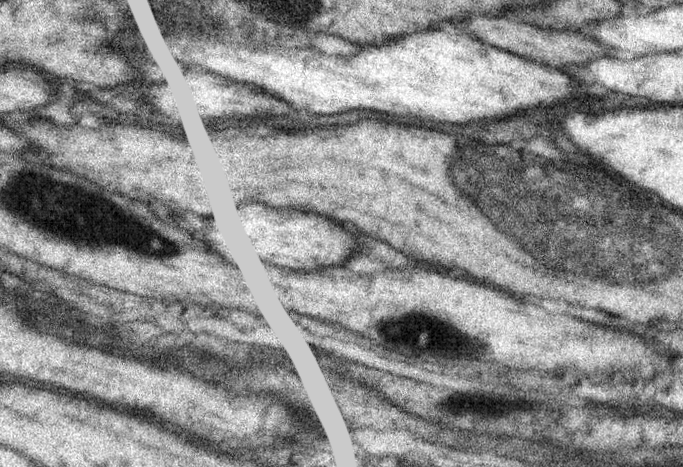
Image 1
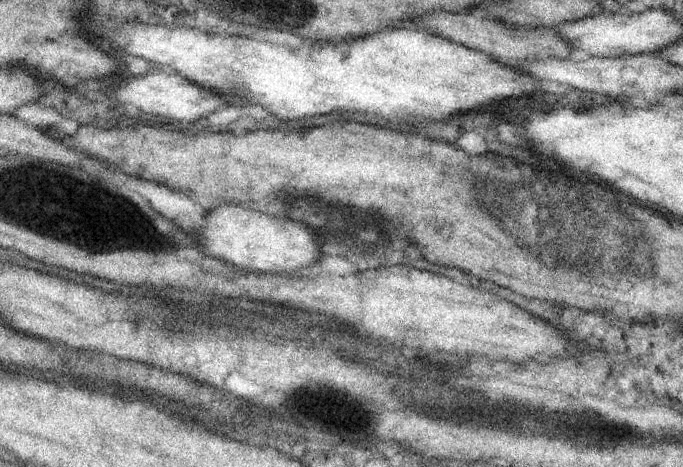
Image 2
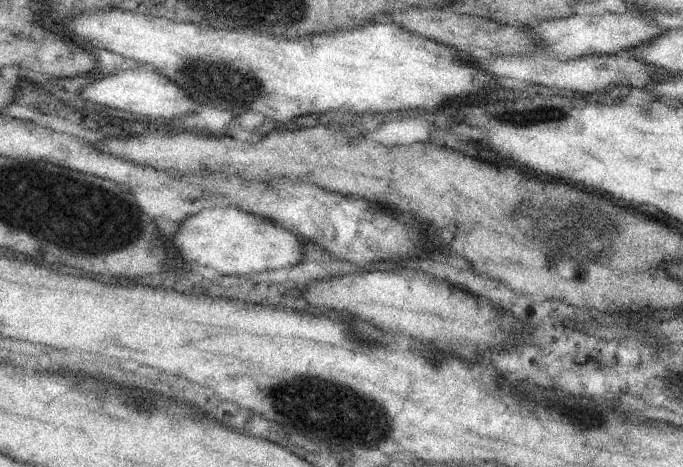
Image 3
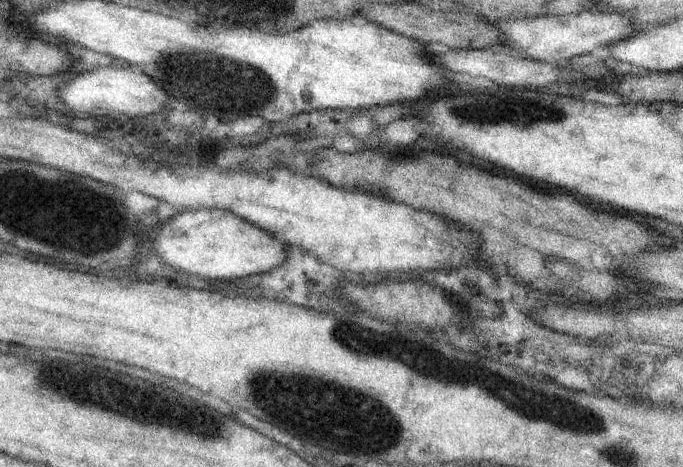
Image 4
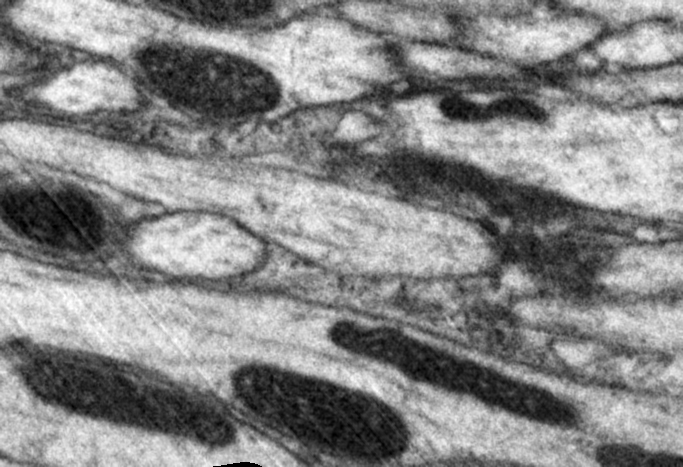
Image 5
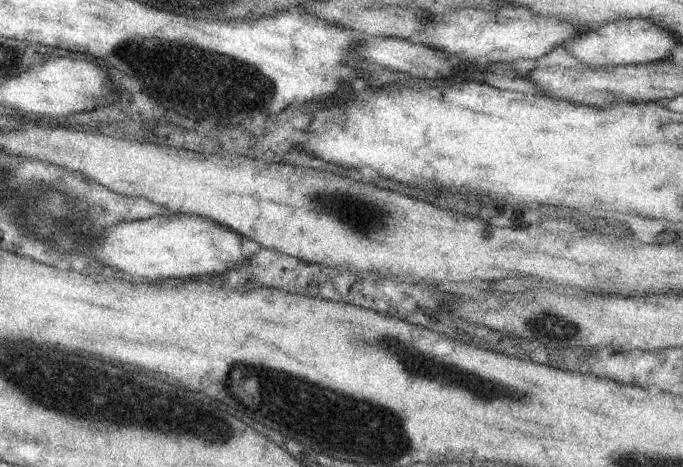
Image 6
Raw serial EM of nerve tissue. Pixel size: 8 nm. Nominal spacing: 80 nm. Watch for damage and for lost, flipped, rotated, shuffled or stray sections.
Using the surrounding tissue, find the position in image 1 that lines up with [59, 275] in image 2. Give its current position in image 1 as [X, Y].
[53, 277]

